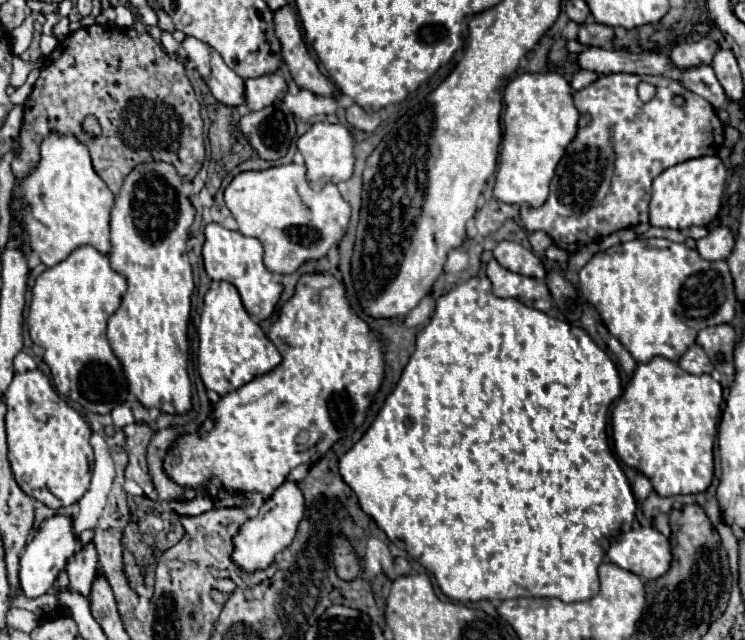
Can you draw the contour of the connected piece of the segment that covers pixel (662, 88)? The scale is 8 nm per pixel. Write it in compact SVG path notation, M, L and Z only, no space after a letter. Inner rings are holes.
M601 74L597 82L573 92L573 98L575 108L581 114L579 132L567 146L567 152L555 170L549 200L543 208L531 208L527 204L521 206L521 222L525 230L547 232L553 242L569 254L591 242L599 242L617 230L635 228L641 222L649 222L653 178L673 164L705 154L717 154L723 144L723 124L713 106L705 98L681 88L677 80L665 80L663 76ZM641 80L657 86L657 94L649 102L641 102L637 96L637 84ZM675 94L685 98L685 106L673 104ZM609 124L615 152L613 176ZM545 208L551 212L545 212ZM553 212L559 216L553 216ZM581 212L585 214L579 216Z

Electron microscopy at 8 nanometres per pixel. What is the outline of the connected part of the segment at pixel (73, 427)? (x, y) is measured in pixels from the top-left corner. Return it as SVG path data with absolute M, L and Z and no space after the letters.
M41 370L15 374L5 394L9 464L19 488L49 508L71 506L87 492L93 474L89 424L53 390Z

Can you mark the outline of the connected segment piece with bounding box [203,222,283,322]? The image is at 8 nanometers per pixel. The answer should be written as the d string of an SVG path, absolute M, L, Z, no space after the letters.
M221 224L205 226L205 244L203 244L203 264L205 272L211 280L225 280L235 284L241 294L245 310L251 314L255 322L269 318L279 302L283 286L273 280L273 274L263 264L263 248L257 238L243 236L241 232L233 232L223 228Z

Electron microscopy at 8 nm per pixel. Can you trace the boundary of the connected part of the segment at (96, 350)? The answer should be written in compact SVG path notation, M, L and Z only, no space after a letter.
M93 246L77 248L69 258L41 272L33 286L33 300L27 316L31 340L45 350L43 360L51 370L57 392L95 414L109 414L117 404L123 404L129 394L123 368L105 338L107 320L121 306L125 290L127 290L125 278L113 272L109 266L109 258L97 252Z

